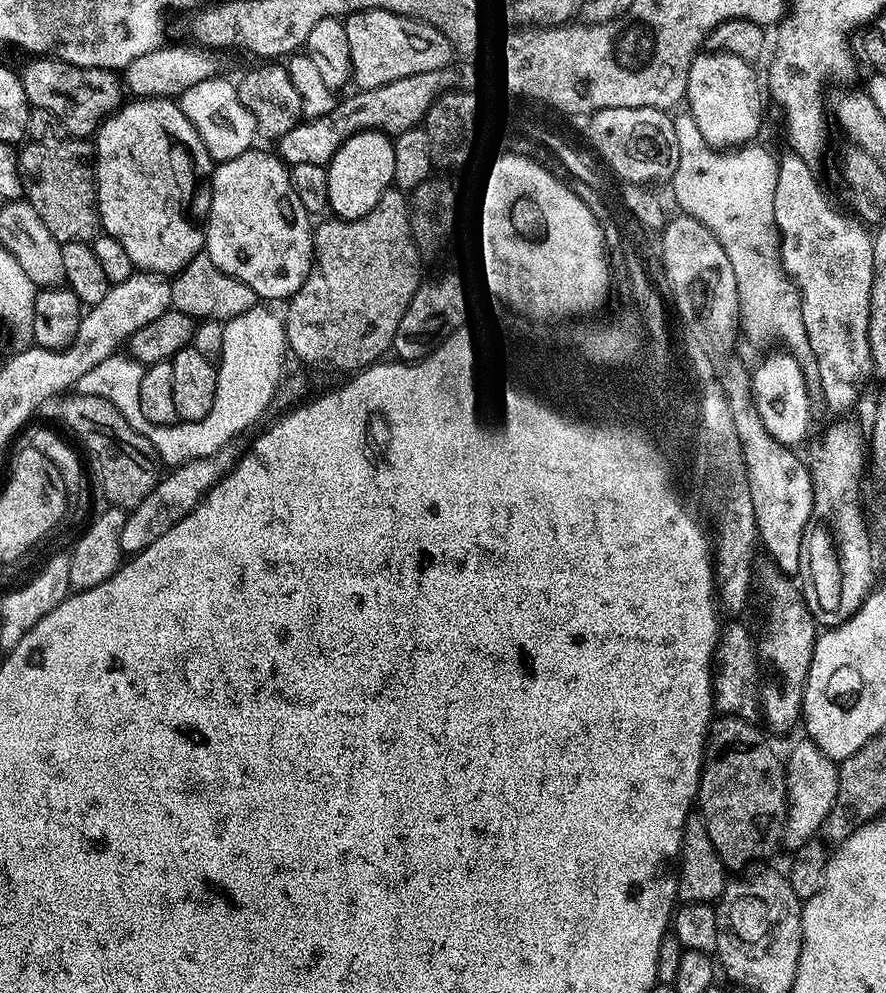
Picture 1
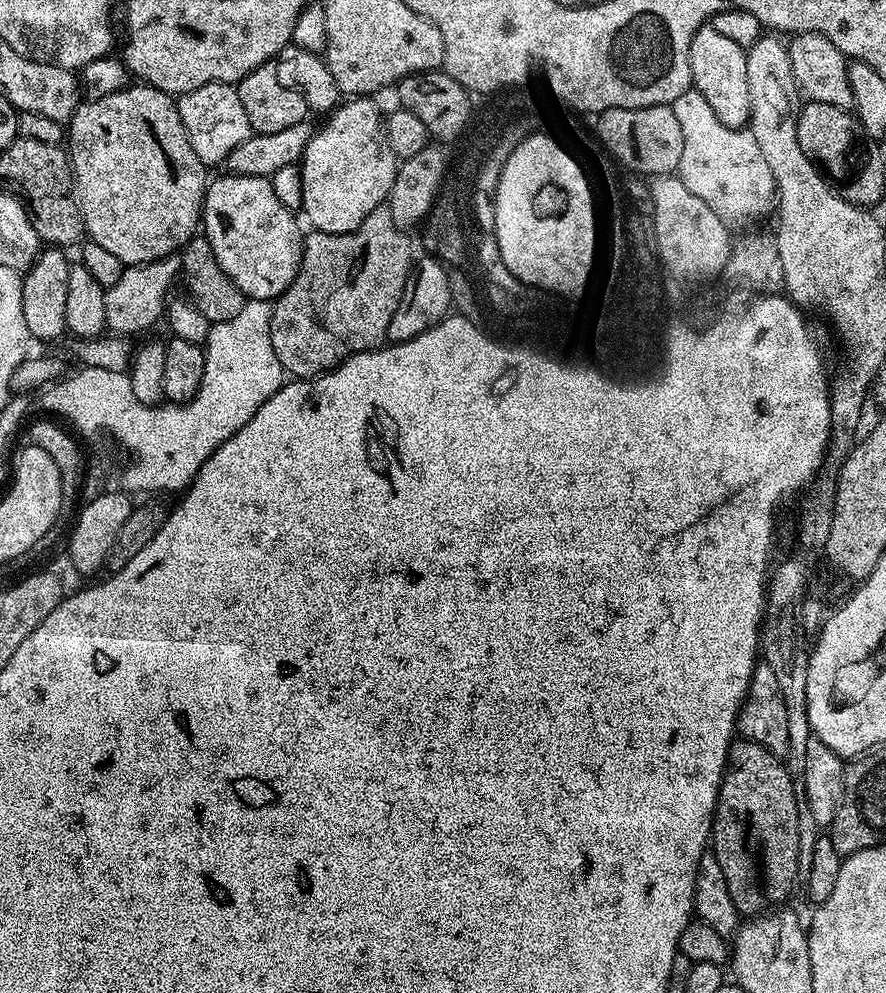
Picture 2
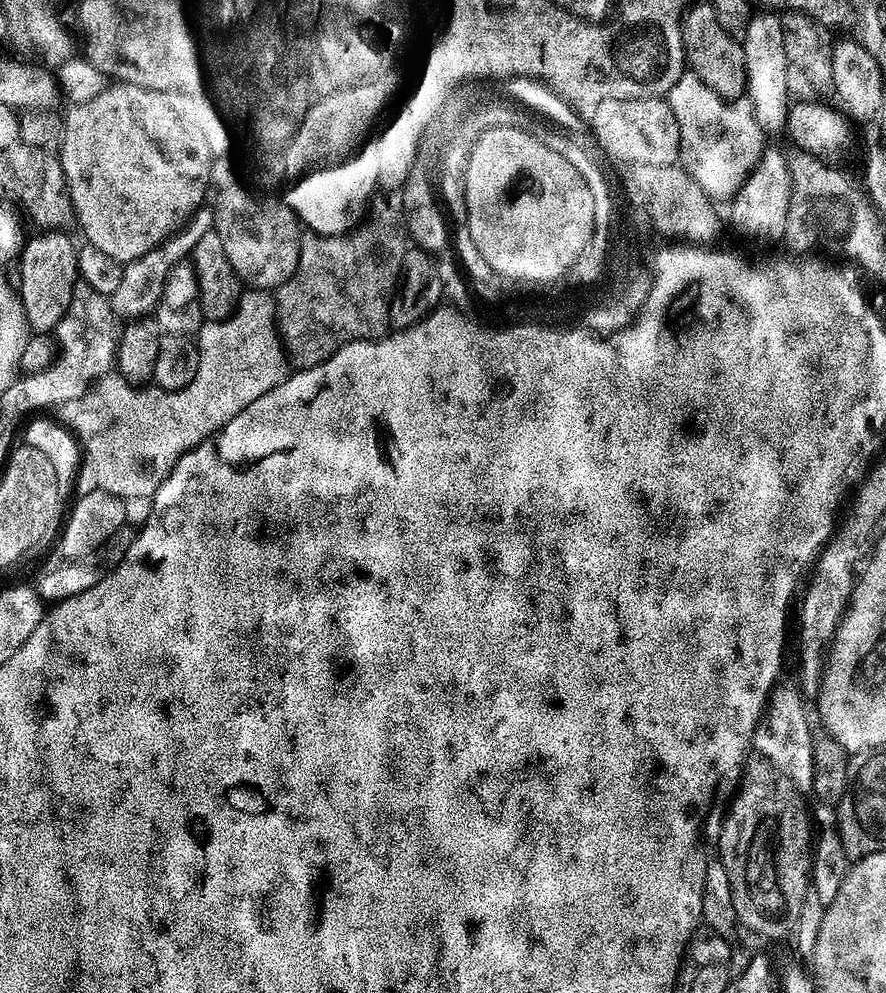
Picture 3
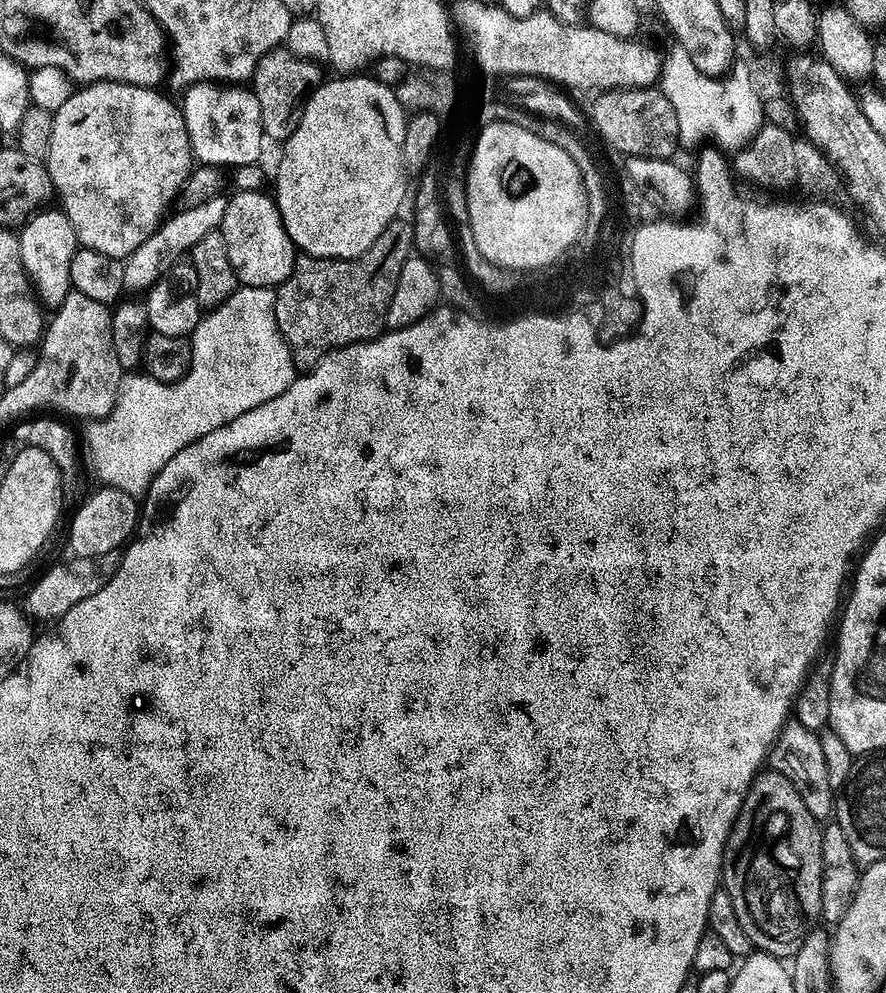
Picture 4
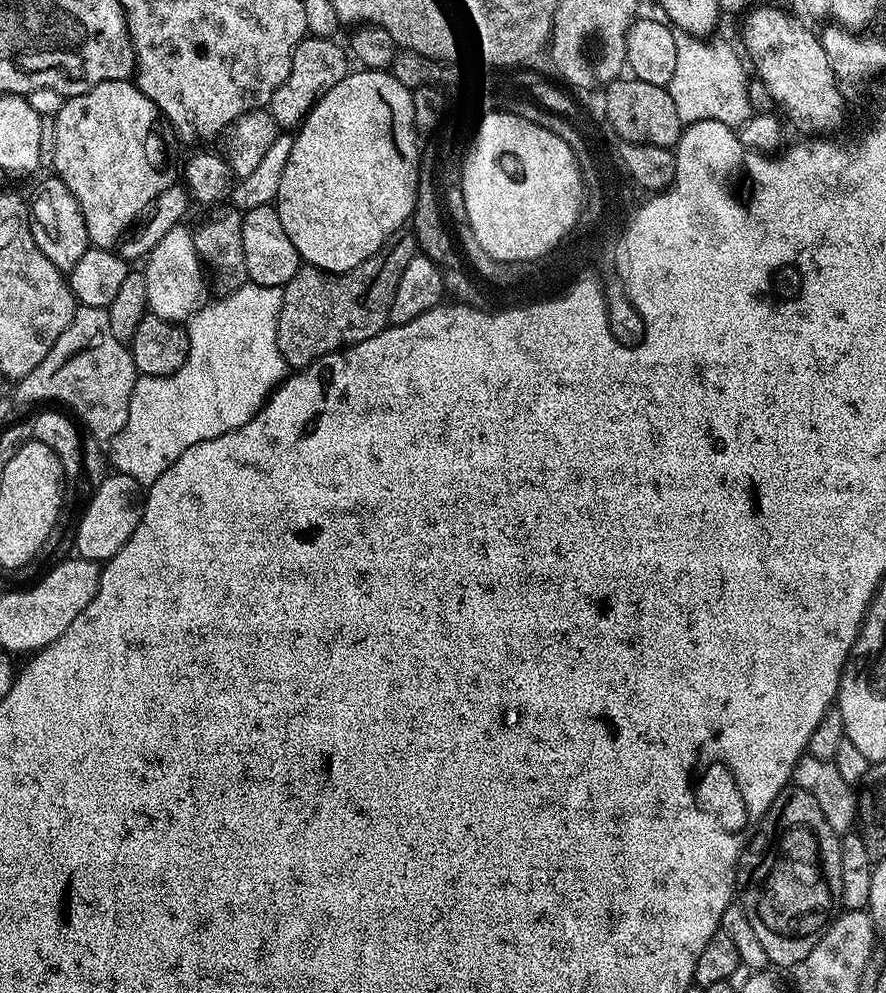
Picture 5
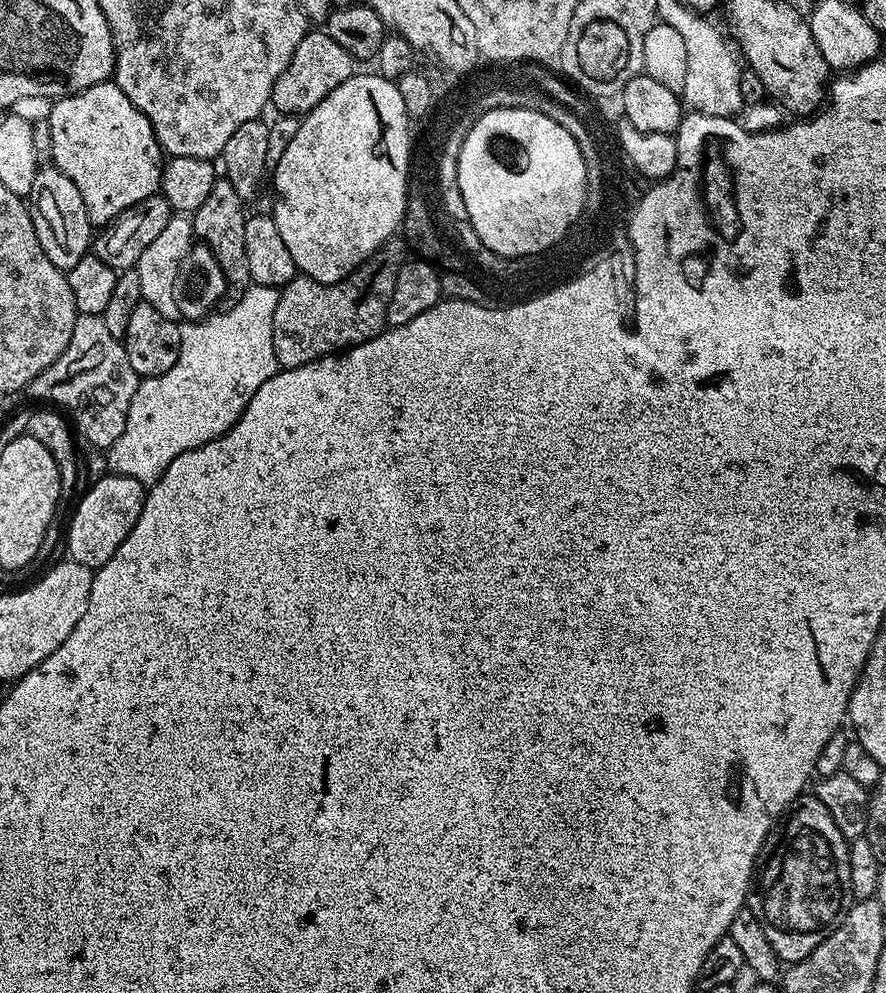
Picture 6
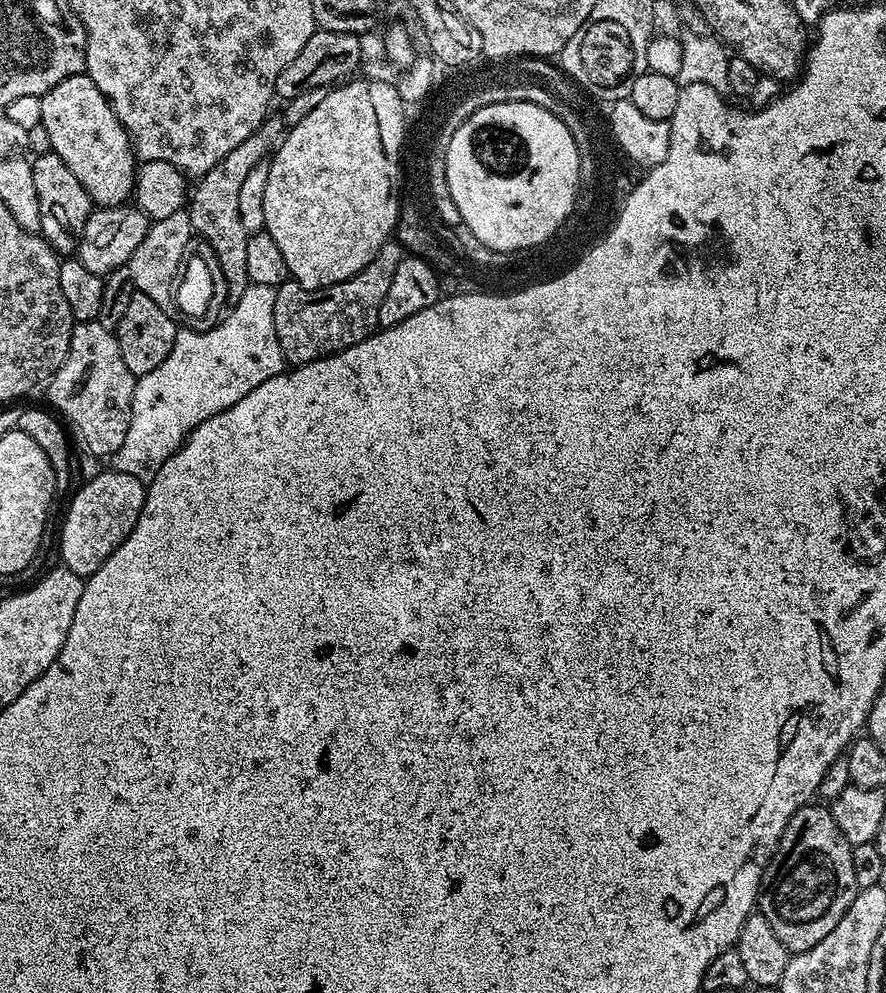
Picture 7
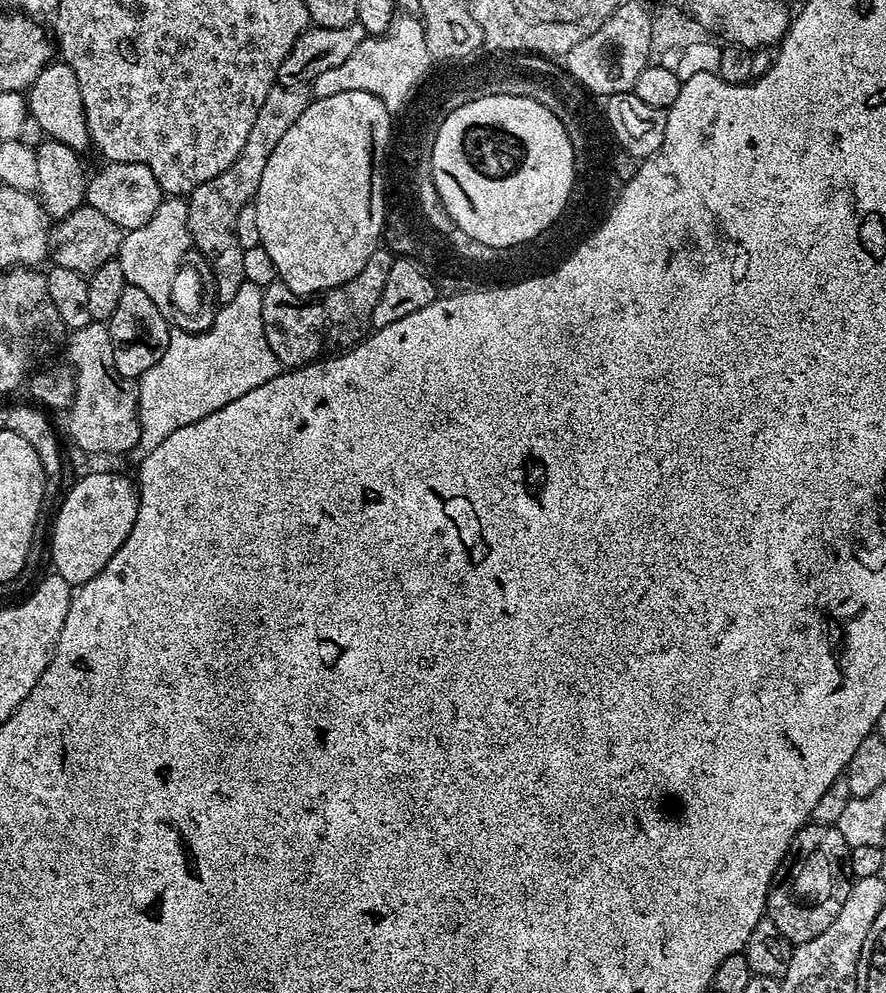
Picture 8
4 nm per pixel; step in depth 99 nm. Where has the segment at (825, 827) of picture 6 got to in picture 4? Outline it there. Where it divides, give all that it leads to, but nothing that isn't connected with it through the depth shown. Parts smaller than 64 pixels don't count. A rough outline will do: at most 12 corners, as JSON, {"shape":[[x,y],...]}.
{"shape":[[756,777],[722,873],[753,949],[821,923],[821,821]]}

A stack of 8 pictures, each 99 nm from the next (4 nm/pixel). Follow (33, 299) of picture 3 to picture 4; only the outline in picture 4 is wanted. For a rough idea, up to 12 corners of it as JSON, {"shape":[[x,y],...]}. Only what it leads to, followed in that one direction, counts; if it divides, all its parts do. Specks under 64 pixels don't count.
{"shape":[[59,207],[33,212],[18,235],[45,305],[72,288],[78,245]]}

